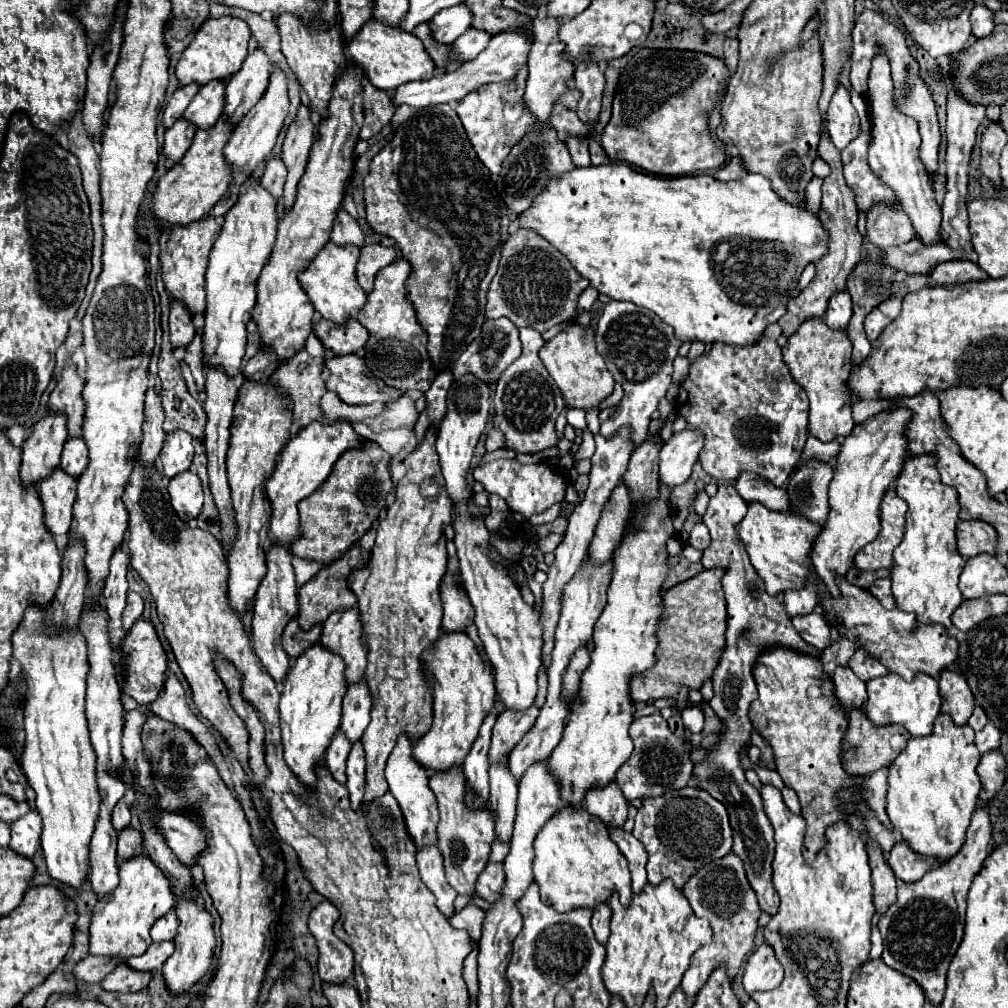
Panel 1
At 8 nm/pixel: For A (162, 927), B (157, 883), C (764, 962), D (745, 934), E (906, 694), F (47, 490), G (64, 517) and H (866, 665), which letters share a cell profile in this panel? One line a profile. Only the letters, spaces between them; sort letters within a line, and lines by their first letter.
A
B
C
D
E
F G
H

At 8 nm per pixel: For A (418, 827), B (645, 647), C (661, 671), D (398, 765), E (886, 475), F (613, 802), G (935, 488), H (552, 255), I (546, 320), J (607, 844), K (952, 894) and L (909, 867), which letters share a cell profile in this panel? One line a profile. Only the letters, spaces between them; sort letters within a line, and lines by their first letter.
A D
B
C
E
F
G
H I
J
K
L

